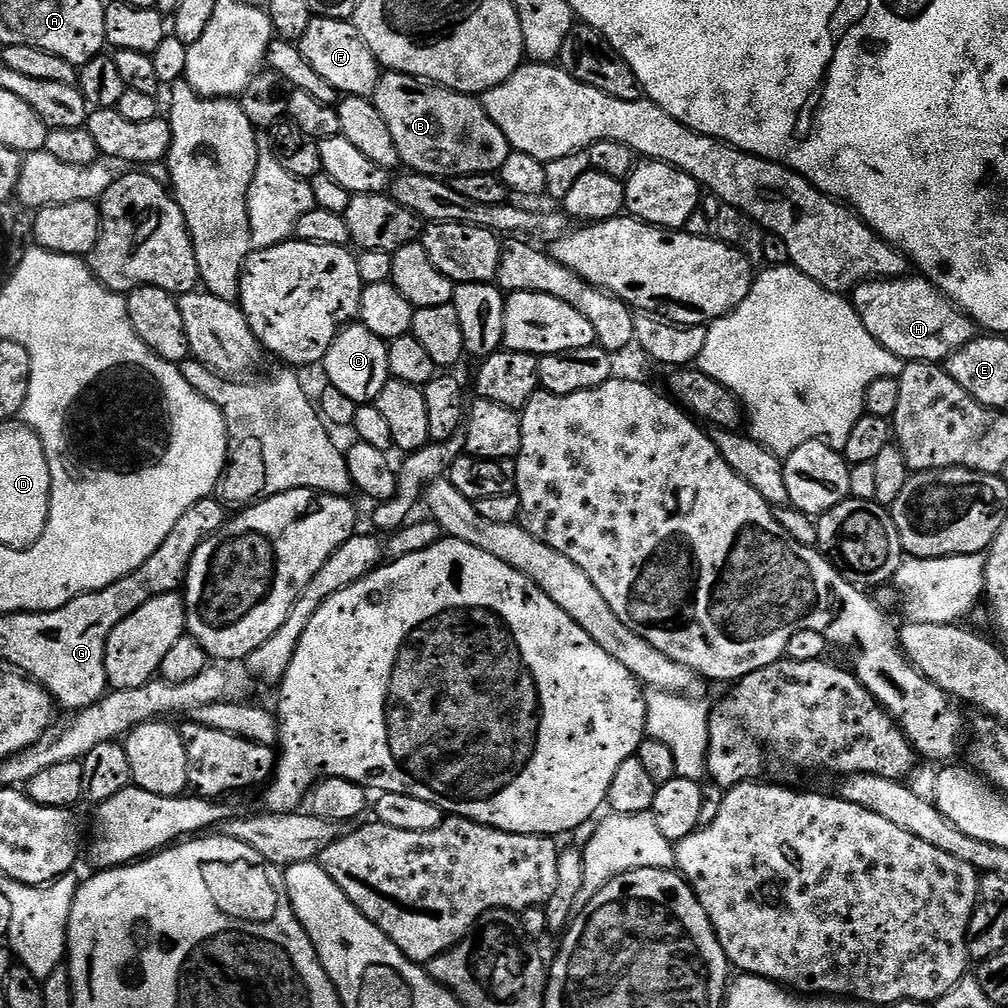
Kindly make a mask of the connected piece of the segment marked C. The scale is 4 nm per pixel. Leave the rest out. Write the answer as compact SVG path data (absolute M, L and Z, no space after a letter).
M353 322L334 338L330 350L324 355L323 368L331 388L346 394L346 398L351 398L357 406L375 404L378 394L382 394L390 378L388 344L382 338L378 338L374 330L366 330L364 324Z

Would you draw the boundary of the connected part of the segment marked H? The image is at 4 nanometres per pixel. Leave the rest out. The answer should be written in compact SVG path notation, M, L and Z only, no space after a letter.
M905 274L899 278L883 280L866 280L852 289L850 299L856 307L856 313L862 318L866 330L870 330L870 334L874 334L876 341L886 346L886 350L890 350L890 354L905 362L924 360L927 364L940 364L947 361L950 354L966 346L966 342L970 342L978 332L977 325L973 324L965 312L960 311L931 282L916 274Z

